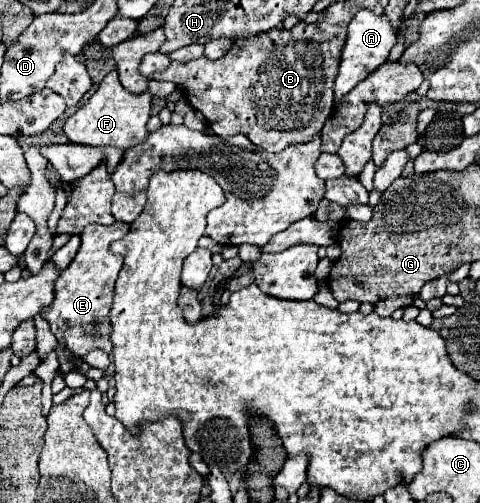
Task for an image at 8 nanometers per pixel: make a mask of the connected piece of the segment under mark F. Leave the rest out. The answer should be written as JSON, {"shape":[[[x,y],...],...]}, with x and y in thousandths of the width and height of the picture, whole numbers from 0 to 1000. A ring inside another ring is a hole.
{"shape":[[[229,141],[208,165],[204,181],[133,245],[133,264],[142,280],[163,288],[233,288],[246,296],[271,292],[275,284],[300,280],[308,268],[304,241],[313,237],[313,205],[317,189],[308,181],[283,189],[254,173],[246,161],[246,141]]]}

